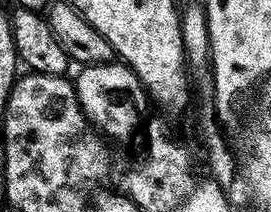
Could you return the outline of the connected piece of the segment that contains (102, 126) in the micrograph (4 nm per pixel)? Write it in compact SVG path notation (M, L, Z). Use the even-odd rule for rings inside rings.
M105 63L103 65L85 65L74 77L76 98L84 108L89 122L105 138L128 137L140 125L144 117L144 108L150 105L150 98L138 75L123 63Z

